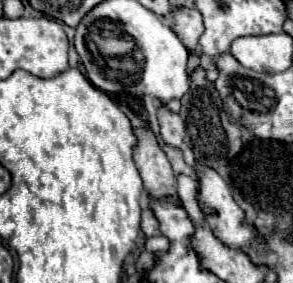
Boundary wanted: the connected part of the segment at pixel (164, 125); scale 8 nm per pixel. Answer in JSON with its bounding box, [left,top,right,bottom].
[156,104,186,146]

